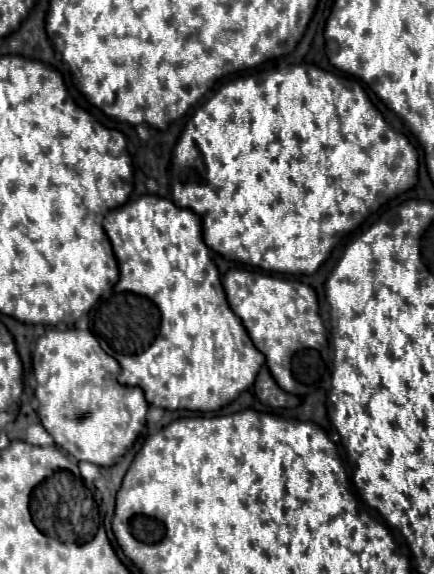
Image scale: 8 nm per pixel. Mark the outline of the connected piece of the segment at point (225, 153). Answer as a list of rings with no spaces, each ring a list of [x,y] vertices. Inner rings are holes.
[[[295,64],[286,68],[274,69],[264,75],[263,82],[257,77],[244,77],[221,86],[213,98],[189,120],[185,132],[175,146],[171,162],[171,196],[179,208],[189,208],[203,218],[202,231],[205,244],[221,254],[227,260],[237,260],[247,266],[277,274],[313,274],[329,256],[331,248],[351,230],[361,226],[369,214],[377,212],[381,206],[397,195],[413,188],[417,184],[417,150],[407,140],[407,136],[391,130],[390,125],[379,110],[371,104],[367,92],[357,78],[335,76],[331,72],[309,64]]]

